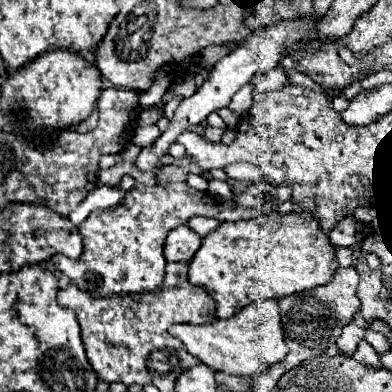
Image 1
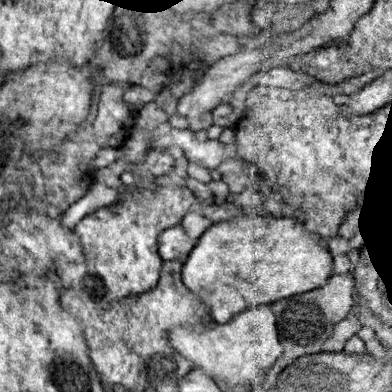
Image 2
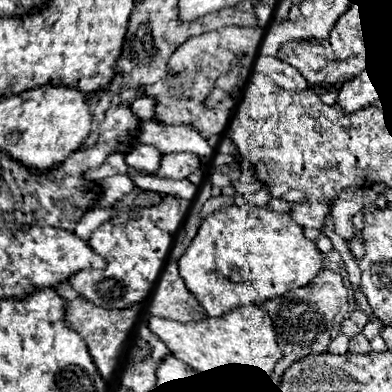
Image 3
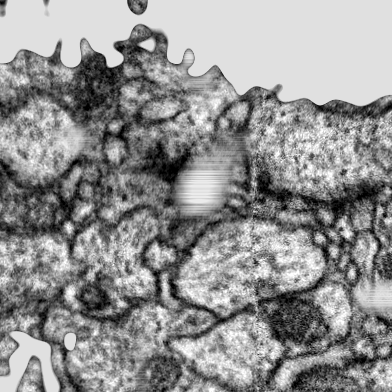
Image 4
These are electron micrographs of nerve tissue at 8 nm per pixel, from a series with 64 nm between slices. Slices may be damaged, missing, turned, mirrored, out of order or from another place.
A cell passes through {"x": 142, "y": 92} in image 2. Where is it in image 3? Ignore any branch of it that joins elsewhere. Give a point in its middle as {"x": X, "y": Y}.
{"x": 143, "y": 107}

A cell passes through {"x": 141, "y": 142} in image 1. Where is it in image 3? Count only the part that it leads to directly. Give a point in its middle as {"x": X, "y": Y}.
{"x": 144, "y": 157}

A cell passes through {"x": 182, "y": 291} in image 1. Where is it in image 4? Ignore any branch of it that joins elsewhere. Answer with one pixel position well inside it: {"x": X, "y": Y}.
{"x": 123, "y": 359}

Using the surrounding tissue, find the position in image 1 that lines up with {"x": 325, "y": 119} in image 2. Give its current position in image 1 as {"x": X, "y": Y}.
{"x": 328, "y": 126}

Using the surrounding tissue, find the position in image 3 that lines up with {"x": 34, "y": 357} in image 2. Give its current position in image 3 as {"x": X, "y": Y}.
{"x": 34, "y": 361}

